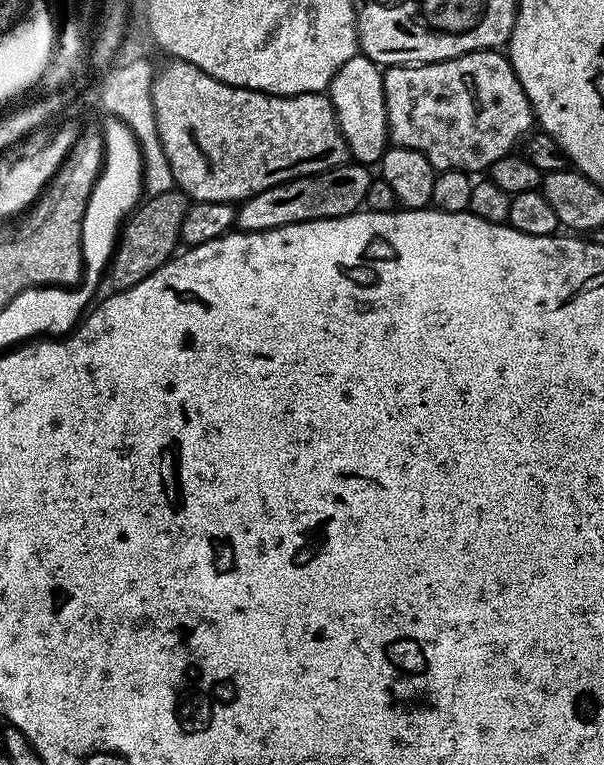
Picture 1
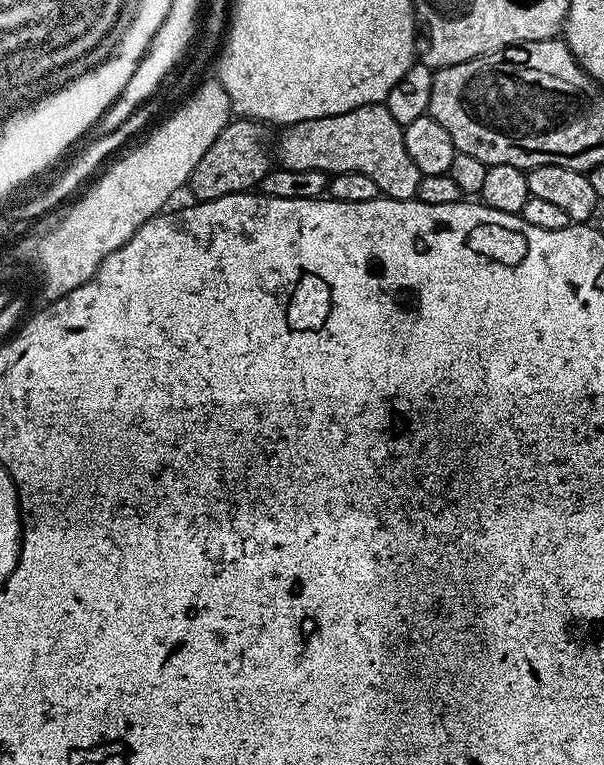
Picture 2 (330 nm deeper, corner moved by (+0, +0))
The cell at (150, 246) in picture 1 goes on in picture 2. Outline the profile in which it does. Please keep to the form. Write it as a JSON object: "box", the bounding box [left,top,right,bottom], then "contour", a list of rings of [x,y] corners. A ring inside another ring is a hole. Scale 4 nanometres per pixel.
{"box":[187,118,270,201],"contour":[[[233,118],[228,125],[214,138],[214,146],[202,154],[202,162],[194,166],[192,177],[188,179],[187,187],[197,201],[217,200],[223,196],[233,196],[239,192],[247,192],[263,185],[264,177],[270,171],[268,165],[268,148],[264,145],[263,123],[247,118]]]}

